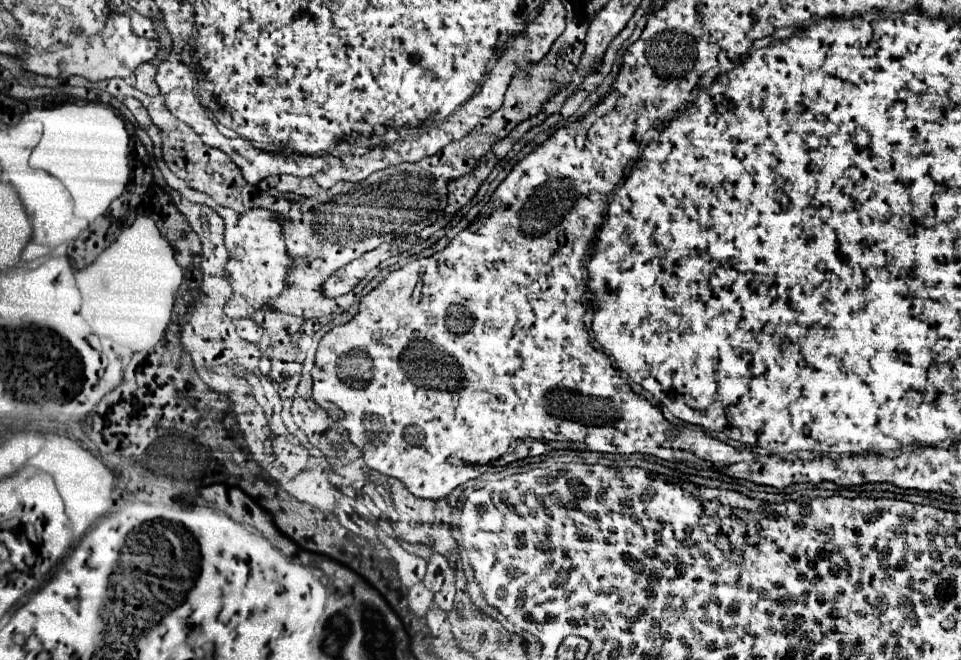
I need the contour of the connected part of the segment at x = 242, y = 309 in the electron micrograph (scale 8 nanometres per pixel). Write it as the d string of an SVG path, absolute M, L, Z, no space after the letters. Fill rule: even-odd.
M211 206L225 220L225 246L231 252L227 272L233 284L233 298L225 306L225 314L231 320L251 318L259 310L267 310L267 302L277 298L287 288L287 274L293 270L295 258L287 252L283 240L285 220L269 210L235 212L223 206Z

